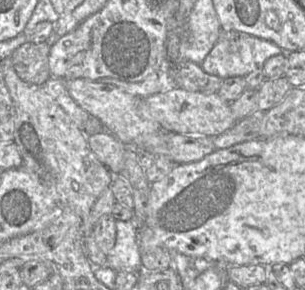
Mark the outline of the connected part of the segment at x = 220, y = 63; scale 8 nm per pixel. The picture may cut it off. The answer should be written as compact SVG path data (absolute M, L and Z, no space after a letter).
M222 30L200 66L206 73L222 79L236 76L244 78L252 71L262 68L268 58L283 53L285 52L271 41L243 32Z

